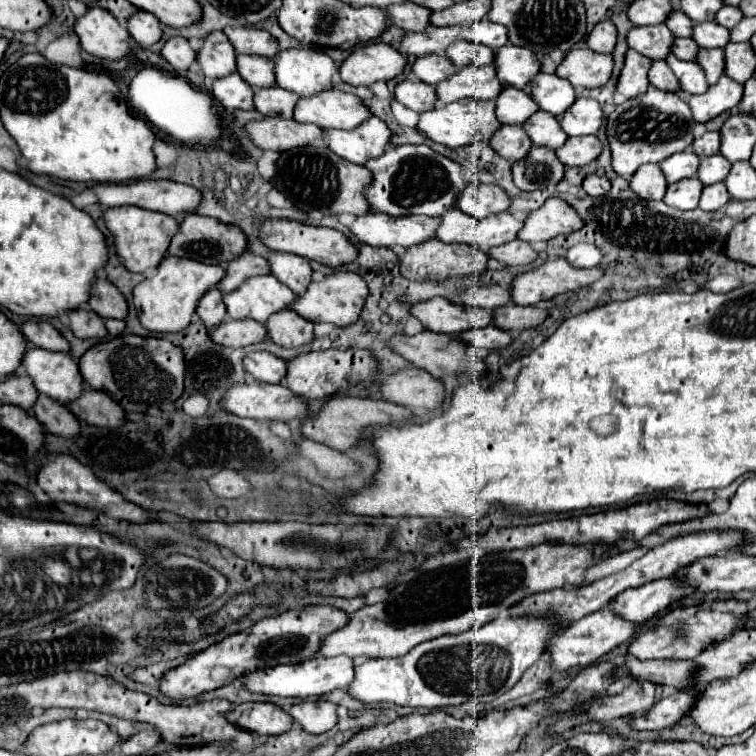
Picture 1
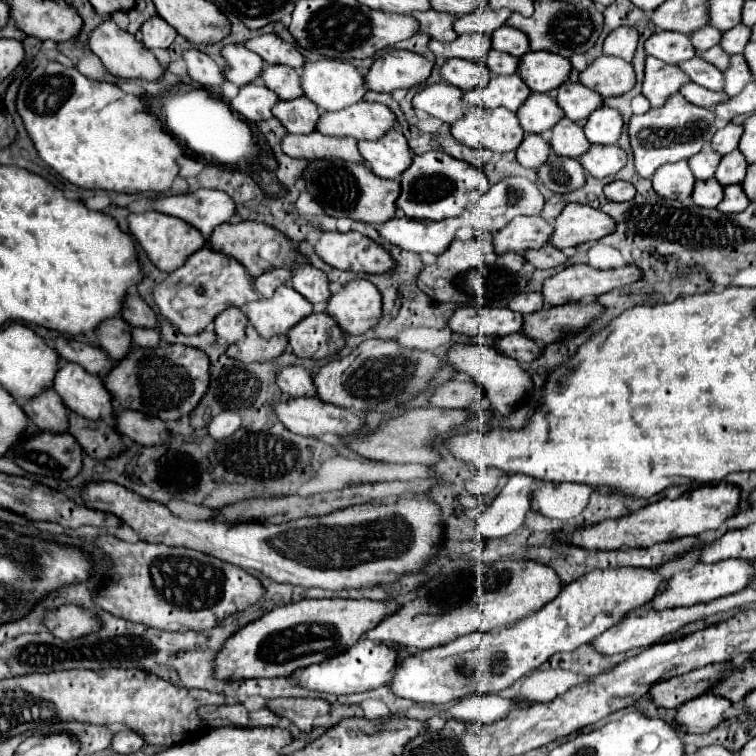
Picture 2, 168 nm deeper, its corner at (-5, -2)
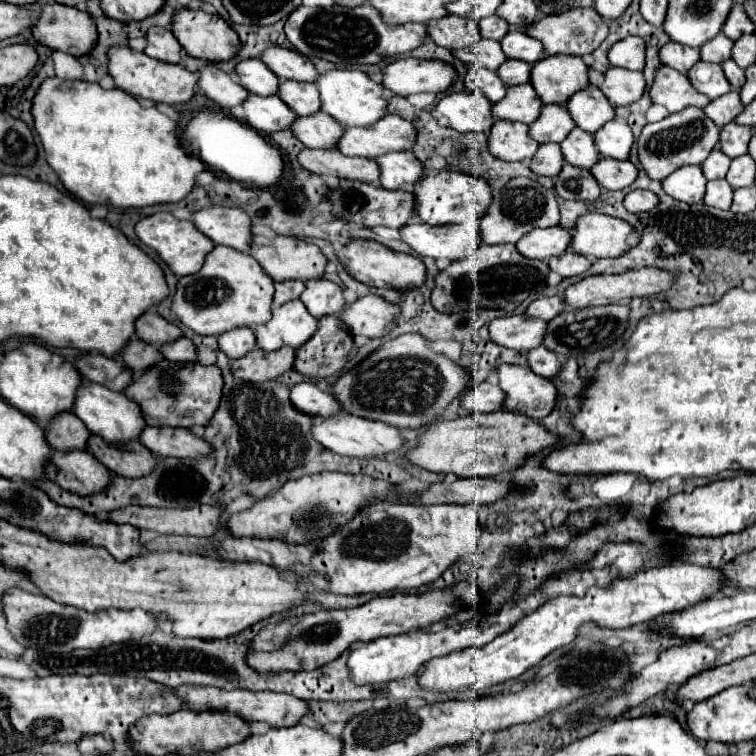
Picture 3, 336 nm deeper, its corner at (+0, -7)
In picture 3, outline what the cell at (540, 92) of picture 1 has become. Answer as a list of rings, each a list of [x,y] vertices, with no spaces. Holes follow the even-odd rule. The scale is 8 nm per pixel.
[[[589,84],[587,88],[583,88],[581,92],[575,92],[565,108],[569,110],[573,122],[585,130],[585,132],[597,132],[597,128],[601,128],[605,122],[609,122],[615,114],[613,114],[613,106],[609,104],[609,100],[603,96],[603,92]]]

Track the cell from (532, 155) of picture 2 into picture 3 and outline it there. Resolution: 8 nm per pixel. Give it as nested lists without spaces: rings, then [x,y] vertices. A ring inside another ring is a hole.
[[[539,144],[533,160],[531,160],[531,170],[537,176],[549,176],[555,178],[563,166],[563,156],[559,144]]]

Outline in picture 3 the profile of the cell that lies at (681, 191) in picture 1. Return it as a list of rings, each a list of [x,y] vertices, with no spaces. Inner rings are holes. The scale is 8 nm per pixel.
[[[725,180],[707,182],[703,204],[709,204],[709,206],[715,206],[721,210],[729,210],[731,202],[733,202],[733,188]]]

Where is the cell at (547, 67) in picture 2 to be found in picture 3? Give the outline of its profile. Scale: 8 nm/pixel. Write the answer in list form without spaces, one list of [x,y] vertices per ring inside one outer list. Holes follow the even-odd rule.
[[[555,54],[531,64],[531,86],[543,104],[565,104],[587,84],[587,66],[579,56]]]

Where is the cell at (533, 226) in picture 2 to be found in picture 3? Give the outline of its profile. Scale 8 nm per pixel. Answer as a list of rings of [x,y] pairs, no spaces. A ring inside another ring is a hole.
[[[559,226],[553,228],[533,228],[533,232],[527,232],[515,246],[523,256],[547,260],[551,256],[559,256],[567,250],[571,240],[571,234],[561,230]]]

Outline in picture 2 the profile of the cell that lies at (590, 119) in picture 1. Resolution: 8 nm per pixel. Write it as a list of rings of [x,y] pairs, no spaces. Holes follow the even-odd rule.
[[[606,105],[594,111],[594,115],[590,115],[590,119],[584,123],[586,137],[590,139],[590,143],[598,143],[598,145],[618,143],[622,129],[624,129],[622,115]]]

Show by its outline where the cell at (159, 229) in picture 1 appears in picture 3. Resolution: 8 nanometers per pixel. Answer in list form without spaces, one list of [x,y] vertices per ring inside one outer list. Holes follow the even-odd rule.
[[[157,212],[153,216],[147,216],[147,218],[139,220],[135,224],[135,234],[139,236],[139,240],[145,246],[153,248],[161,256],[161,260],[171,268],[171,272],[175,276],[195,274],[201,268],[201,264],[203,264],[205,256],[209,254],[209,250],[213,250],[213,242],[207,236],[203,236],[193,226],[193,222],[189,224],[189,220],[177,220],[169,212]]]

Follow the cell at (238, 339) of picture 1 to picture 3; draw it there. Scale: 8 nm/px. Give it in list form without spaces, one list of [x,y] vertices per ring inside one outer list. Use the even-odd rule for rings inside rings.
[[[255,348],[253,352],[247,352],[245,356],[231,360],[231,372],[233,376],[247,382],[265,382],[291,370],[293,360],[293,348],[279,348],[277,352],[265,352]]]

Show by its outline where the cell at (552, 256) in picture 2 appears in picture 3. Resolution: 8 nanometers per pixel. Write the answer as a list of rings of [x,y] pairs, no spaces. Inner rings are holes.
[[[563,252],[561,256],[555,256],[555,258],[549,258],[549,270],[551,272],[557,272],[557,274],[561,274],[561,276],[565,276],[565,278],[569,278],[569,276],[579,276],[579,274],[583,274],[583,272],[587,272],[589,270],[589,260],[585,258],[585,256],[581,256],[581,254],[575,254],[575,252]]]

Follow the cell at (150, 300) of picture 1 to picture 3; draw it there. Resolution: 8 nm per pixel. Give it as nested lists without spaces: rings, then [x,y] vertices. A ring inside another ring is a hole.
[[[215,246],[197,274],[179,278],[171,310],[175,310],[179,320],[195,334],[219,336],[231,328],[253,328],[267,322],[271,318],[271,298],[273,280],[249,254],[227,246]]]

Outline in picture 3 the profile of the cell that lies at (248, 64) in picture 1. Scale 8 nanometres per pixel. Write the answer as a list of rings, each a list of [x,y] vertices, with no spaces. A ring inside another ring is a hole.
[[[283,80],[279,82],[277,96],[297,114],[309,116],[321,108],[319,92],[311,82],[297,82],[297,80]]]

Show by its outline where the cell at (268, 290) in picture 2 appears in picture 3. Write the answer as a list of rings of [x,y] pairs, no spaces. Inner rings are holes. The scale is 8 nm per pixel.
[[[287,280],[287,282],[275,282],[275,294],[273,294],[273,306],[281,306],[289,300],[299,298],[299,294],[303,292],[305,284],[301,280]]]

